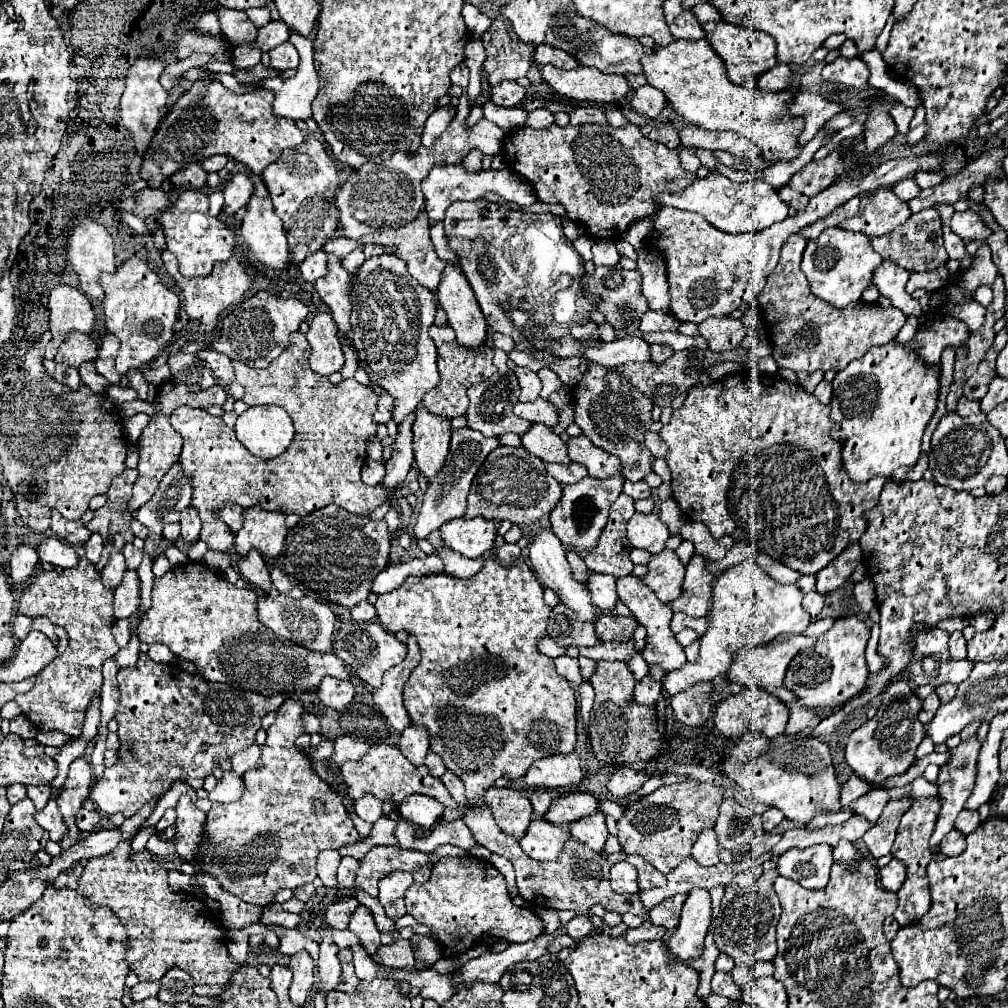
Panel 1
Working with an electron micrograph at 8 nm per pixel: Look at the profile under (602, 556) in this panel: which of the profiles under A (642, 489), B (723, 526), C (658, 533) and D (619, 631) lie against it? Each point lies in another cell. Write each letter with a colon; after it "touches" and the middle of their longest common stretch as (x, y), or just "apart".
A: touches (628, 495)
B: apart
C: touches (626, 532)
D: apart

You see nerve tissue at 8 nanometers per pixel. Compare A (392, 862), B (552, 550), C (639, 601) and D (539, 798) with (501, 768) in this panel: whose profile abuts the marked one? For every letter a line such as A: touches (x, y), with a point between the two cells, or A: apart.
A: apart
B: touches (536, 576)
C: apart
D: apart

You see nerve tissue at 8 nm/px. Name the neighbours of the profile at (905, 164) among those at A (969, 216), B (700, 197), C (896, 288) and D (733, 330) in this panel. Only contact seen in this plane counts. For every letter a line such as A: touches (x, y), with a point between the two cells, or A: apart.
A: apart
B: touches (716, 227)
C: apart
D: touches (713, 316)

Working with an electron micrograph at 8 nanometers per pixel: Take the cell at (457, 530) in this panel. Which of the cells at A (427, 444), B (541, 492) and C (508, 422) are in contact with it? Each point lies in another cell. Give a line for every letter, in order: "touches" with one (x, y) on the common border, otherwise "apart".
A: apart
B: touches (480, 517)
C: apart

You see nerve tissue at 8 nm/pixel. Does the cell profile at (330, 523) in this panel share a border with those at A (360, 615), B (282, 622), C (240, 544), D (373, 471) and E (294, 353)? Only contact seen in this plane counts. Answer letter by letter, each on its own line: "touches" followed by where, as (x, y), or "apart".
A: touches (358, 602)
B: touches (317, 599)
C: touches (284, 540)
D: apart
E: touches (336, 505)

